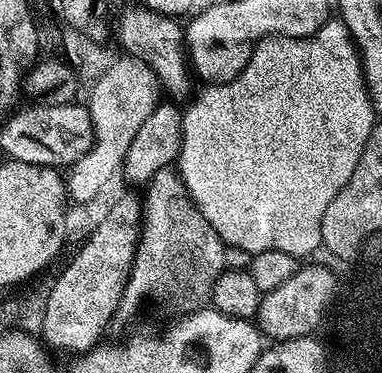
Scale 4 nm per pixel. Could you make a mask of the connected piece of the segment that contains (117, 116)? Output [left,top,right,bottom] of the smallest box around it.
[65,57,161,203]

